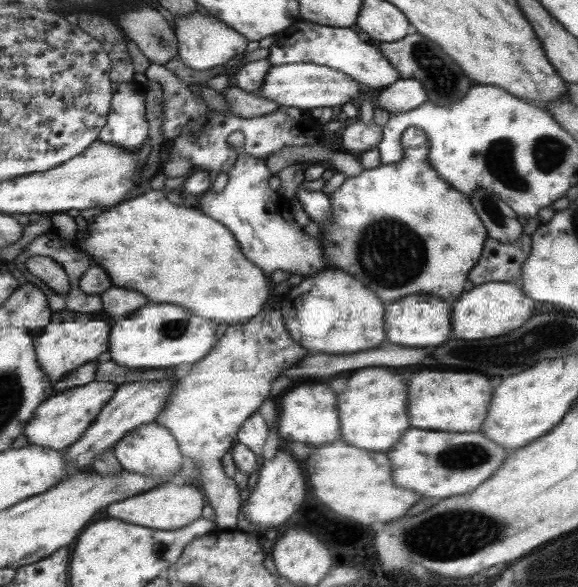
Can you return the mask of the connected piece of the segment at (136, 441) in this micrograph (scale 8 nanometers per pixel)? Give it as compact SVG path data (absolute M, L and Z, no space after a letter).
M155 421L146 423L136 430L128 431L128 435L115 445L115 456L126 471L134 471L148 477L170 477L181 471L184 457L180 455L179 441L168 428Z

